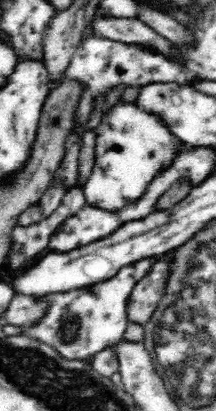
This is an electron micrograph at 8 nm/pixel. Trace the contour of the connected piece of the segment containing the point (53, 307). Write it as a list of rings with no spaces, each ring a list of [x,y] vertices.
[[[150,256],[145,258],[139,258],[137,262],[130,265],[121,267],[118,273],[114,274],[114,277],[101,281],[98,284],[84,287],[83,289],[76,289],[69,293],[62,293],[57,295],[50,295],[44,298],[33,298],[33,299],[44,299],[50,302],[50,309],[46,311],[46,315],[42,317],[40,323],[34,323],[34,325],[24,326],[24,331],[21,335],[38,338],[44,343],[54,346],[62,356],[66,356],[68,359],[81,359],[89,361],[95,353],[102,351],[106,347],[110,347],[114,342],[121,340],[124,337],[124,331],[128,329],[128,323],[131,321],[128,318],[128,309],[131,294],[133,293],[134,287],[139,281],[150,271],[154,263],[159,262],[165,256]]]

